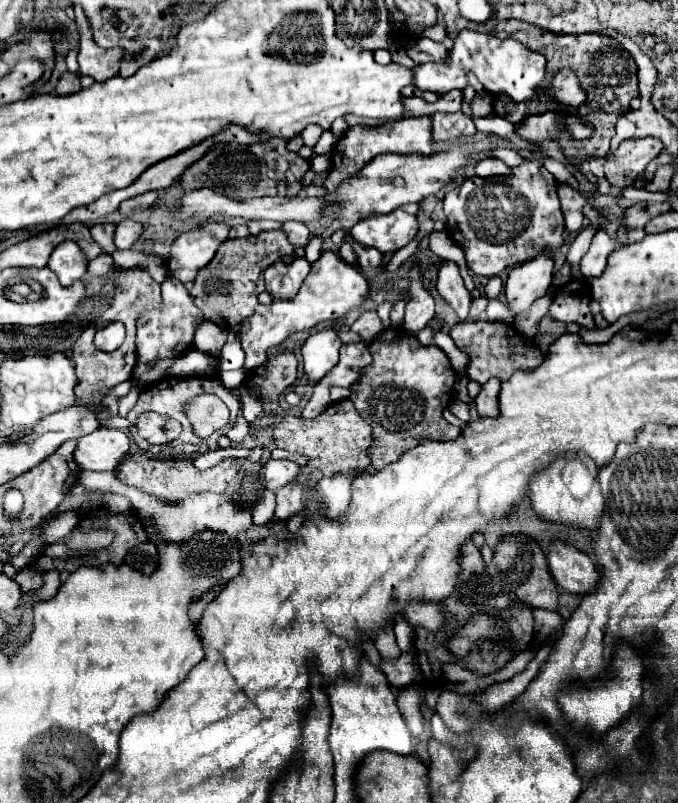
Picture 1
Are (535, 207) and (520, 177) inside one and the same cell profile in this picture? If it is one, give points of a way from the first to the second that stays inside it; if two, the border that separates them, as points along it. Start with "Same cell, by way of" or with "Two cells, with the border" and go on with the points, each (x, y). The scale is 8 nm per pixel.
Same cell, by way of (533, 203)

